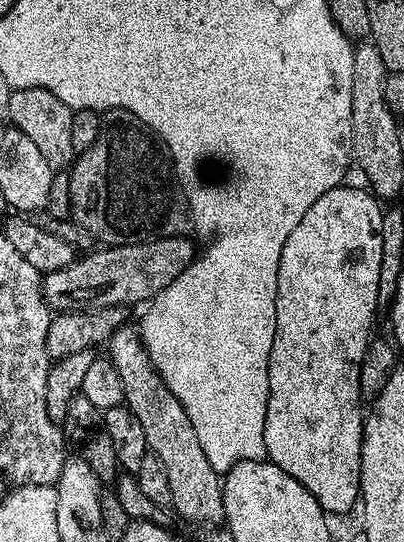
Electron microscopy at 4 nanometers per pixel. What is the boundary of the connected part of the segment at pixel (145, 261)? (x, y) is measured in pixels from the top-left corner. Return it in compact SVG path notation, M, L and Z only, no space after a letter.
M187 236L151 238L148 242L127 242L124 246L92 249L76 257L73 264L43 274L43 298L55 312L94 312L110 306L131 308L134 302L146 303L166 286L173 284L183 269L195 261L197 249L189 239Z

